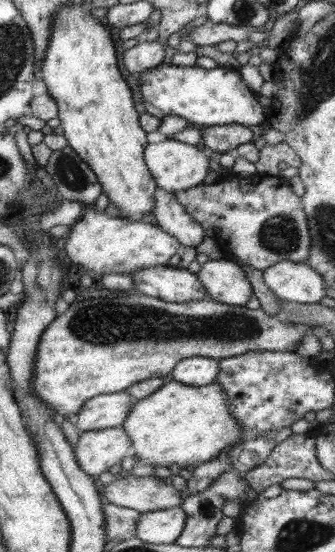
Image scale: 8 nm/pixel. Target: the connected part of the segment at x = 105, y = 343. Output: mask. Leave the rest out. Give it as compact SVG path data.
M119 294L115 298L91 298L87 300L77 300L68 307L67 312L55 318L47 328L45 328L44 335L41 336L37 346L37 353L35 353L35 365L33 365L34 385L32 391L45 403L48 404L55 412L61 414L63 418L73 419L76 412L86 403L92 396L113 394L115 392L124 391L128 386L137 384L142 380L149 380L151 377L165 377L172 373L175 366L191 356L201 356L205 359L223 360L233 356L241 356L249 350L267 350L267 352L295 352L299 346L300 340L303 339L303 334L307 330L314 330L315 328L309 326L301 326L289 322L282 324L277 320L277 316L267 315L261 308L259 310L249 310L246 306L235 306L231 304L222 304L210 299L197 300L187 303L167 303L165 300L159 298L152 298L151 296L143 296L143 294Z

